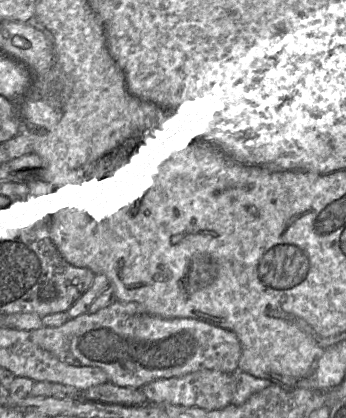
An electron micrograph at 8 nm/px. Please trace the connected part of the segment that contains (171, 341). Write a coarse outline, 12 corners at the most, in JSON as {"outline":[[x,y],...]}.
{"outline":[[116,296],[29,331],[61,360],[140,389],[238,371],[230,330]]}

